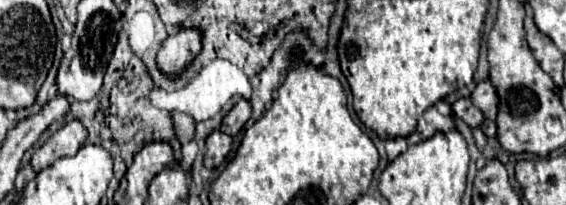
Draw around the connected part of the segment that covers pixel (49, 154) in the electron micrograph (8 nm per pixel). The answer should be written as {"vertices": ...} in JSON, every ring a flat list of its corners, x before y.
{"vertices":[[72,120,68,124,64,124,58,132,54,132,48,142,44,146,40,146,34,154,32,154,32,168,38,172,42,170,44,166,50,166,56,158,62,158,62,156,74,156,80,146,86,144,86,128,78,122,78,120]]}

